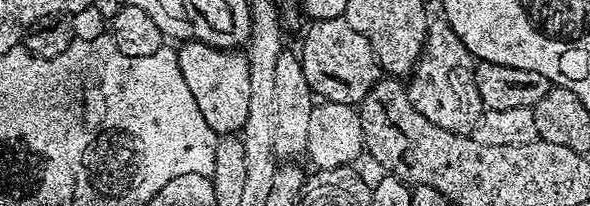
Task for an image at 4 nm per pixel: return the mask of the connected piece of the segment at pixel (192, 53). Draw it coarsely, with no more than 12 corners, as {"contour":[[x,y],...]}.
{"contour":[[198,40],[176,54],[183,82],[218,136],[240,133],[248,55]]}

